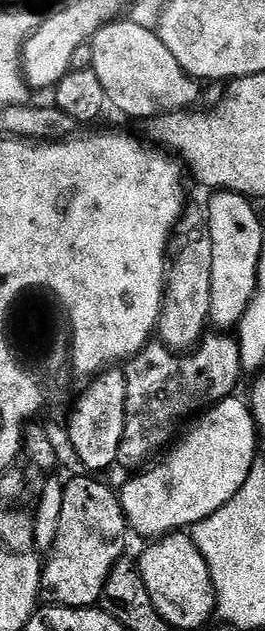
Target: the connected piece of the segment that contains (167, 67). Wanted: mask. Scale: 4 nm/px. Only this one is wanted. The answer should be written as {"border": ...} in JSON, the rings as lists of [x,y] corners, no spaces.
{"border":[[[118,19],[110,22],[97,31],[90,40],[90,46],[92,46],[90,70],[99,81],[106,95],[107,104],[128,117],[145,119],[145,121],[172,111],[195,108],[199,104],[197,101],[200,97],[201,82],[185,73],[177,58],[170,53],[170,49],[166,48],[165,43],[161,41],[159,34],[153,28],[140,21],[134,21]]]}

